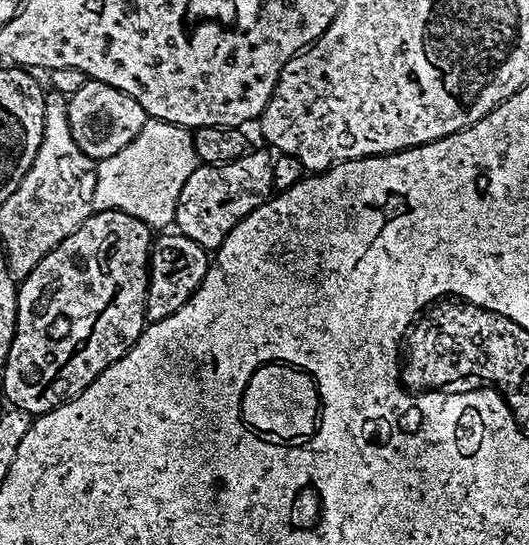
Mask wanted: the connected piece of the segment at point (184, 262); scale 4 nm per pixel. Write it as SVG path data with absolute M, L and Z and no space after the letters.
M177 231L155 236L150 246L150 282L146 292L146 320L159 321L172 315L202 286L204 275L210 269L211 254L200 243Z

